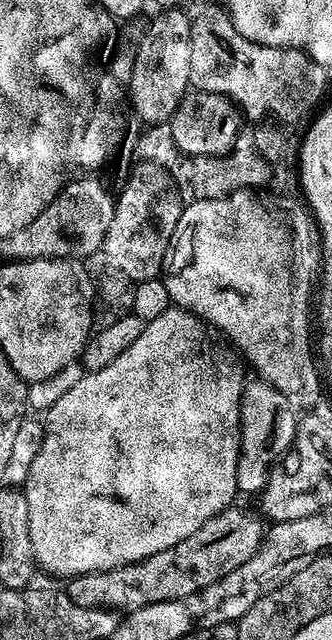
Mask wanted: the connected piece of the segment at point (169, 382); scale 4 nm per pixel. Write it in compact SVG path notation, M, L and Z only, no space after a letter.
M171 306L164 310L164 314L160 314L160 318L146 321L146 329L140 334L140 338L136 338L136 342L132 342L132 346L128 346L128 350L124 350L120 358L104 366L104 370L86 372L76 382L76 386L72 386L58 402L45 409L43 445L32 461L24 483L28 498L26 533L30 539L30 554L35 565L41 571L43 568L50 576L66 576L65 578L83 576L89 572L116 570L120 566L152 558L152 554L160 554L160 550L168 550L168 546L176 546L176 542L184 542L184 538L188 538L188 534L196 534L196 530L200 530L200 526L204 526L208 518L231 507L235 503L234 496L239 495L236 466L239 449L238 403L244 383L242 368L244 369L243 361L236 355L235 349L223 343L205 320L198 319L183 308Z

